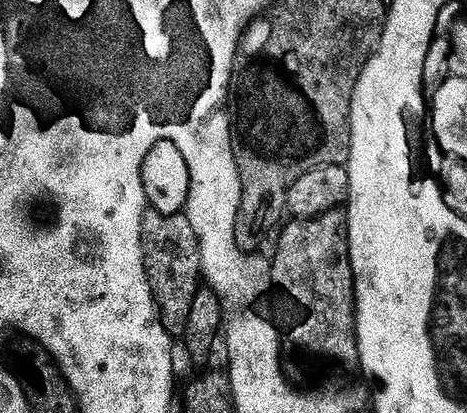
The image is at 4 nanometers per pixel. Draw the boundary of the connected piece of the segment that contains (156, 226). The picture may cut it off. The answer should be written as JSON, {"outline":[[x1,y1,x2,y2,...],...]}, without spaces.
{"outline":[[148,207,141,218,141,250,143,251,143,265,149,282,149,290,153,294,153,302,159,308,159,317,172,337,183,335,183,327,189,314,189,306,193,306,193,294,201,287,201,254,199,253,199,232,191,225,191,220,183,212,165,214,158,207]]}

